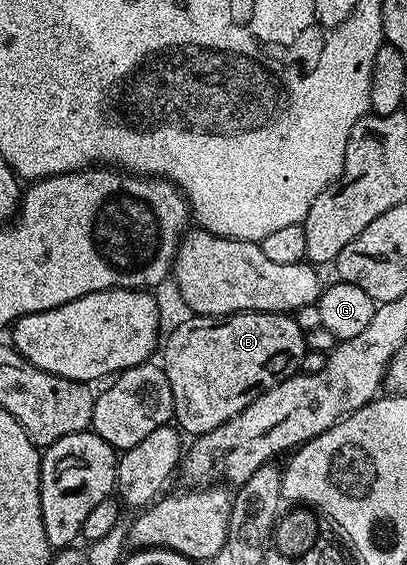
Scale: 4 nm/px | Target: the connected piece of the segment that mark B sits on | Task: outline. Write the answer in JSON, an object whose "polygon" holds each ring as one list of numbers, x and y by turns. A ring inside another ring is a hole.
{"polygon":[[232,312,229,316,193,314,188,318,190,320,183,321,166,340,164,337,159,352,160,367,167,374,167,382,171,382,173,420,186,437,196,438,215,430,215,426,223,426,223,422,235,418,239,410,251,406,259,394,301,372,303,356,307,351,306,333,301,331,292,315,284,312]]}

